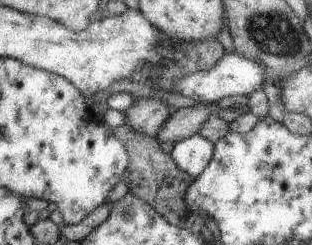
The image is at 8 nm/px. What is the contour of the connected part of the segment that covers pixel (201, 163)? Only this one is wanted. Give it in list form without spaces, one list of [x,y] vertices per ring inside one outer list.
[[[195,133],[176,143],[170,157],[181,171],[196,177],[207,167],[214,151],[215,145],[209,139]]]

